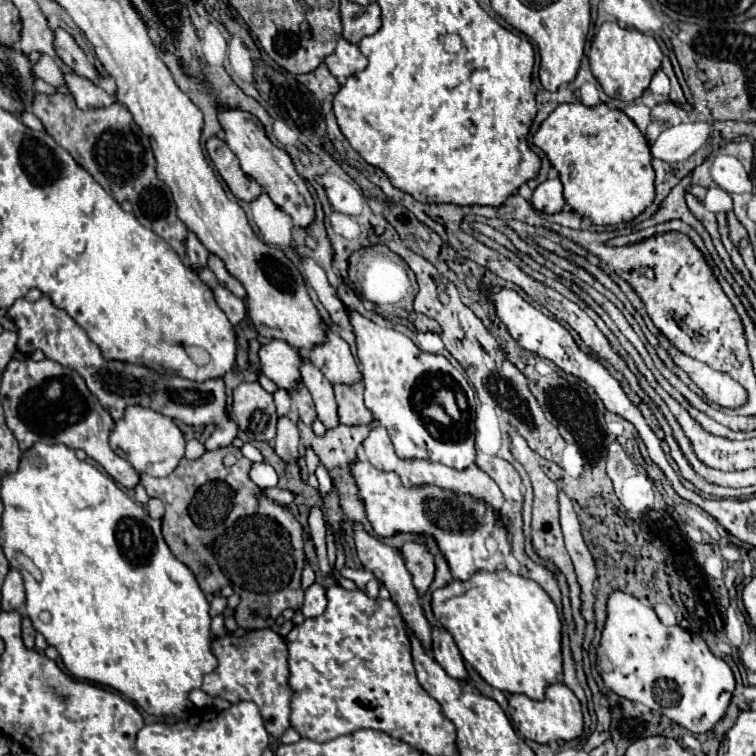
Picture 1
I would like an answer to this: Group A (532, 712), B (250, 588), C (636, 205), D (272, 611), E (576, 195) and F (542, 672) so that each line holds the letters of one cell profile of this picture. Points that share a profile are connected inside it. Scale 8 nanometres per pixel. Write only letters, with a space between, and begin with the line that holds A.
A
B D
C E
F

